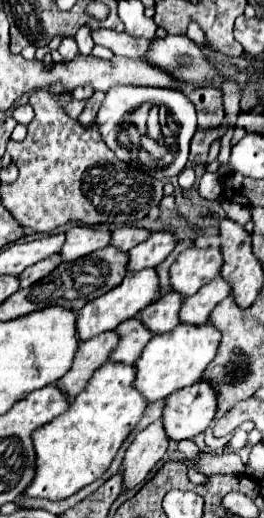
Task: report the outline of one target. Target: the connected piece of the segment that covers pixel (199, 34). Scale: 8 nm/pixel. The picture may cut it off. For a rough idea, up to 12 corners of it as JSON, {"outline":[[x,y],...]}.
{"outline":[[190,22],[186,36],[198,44],[210,48],[204,32],[196,22]]}

